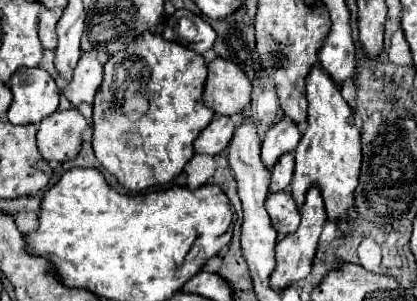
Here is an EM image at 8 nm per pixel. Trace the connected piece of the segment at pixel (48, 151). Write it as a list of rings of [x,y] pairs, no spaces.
[[[78,109],[56,111],[38,125],[38,151],[46,161],[70,161],[80,153],[82,133],[88,121]]]

